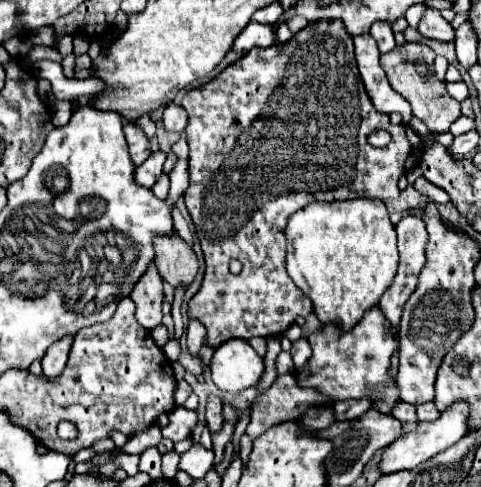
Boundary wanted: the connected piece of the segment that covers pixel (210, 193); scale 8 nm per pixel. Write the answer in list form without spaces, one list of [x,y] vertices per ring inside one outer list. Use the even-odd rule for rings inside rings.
[[[333,20],[333,22],[317,22],[317,24],[309,24],[307,28],[303,28],[301,32],[297,32],[287,44],[277,44],[277,46],[269,46],[269,48],[253,48],[249,50],[241,60],[237,60],[235,64],[227,66],[217,78],[213,78],[211,82],[207,82],[201,88],[189,90],[183,96],[183,108],[189,114],[189,124],[185,128],[187,132],[187,142],[189,142],[189,188],[185,190],[183,198],[185,198],[185,206],[193,218],[193,224],[197,228],[197,236],[203,248],[203,256],[205,256],[205,278],[201,282],[201,290],[189,300],[189,318],[197,318],[205,324],[207,328],[207,342],[217,348],[217,344],[229,340],[229,338],[253,338],[253,336],[279,336],[283,334],[289,324],[295,322],[297,316],[307,316],[311,314],[311,302],[309,298],[295,286],[295,282],[289,278],[287,268],[285,268],[285,246],[287,246],[287,238],[285,238],[285,228],[287,228],[287,220],[289,216],[293,216],[297,210],[305,208],[309,202],[333,202],[333,200],[353,200],[353,198],[371,198],[371,200],[389,200],[389,198],[397,198],[399,196],[399,188],[397,188],[397,180],[407,174],[409,170],[413,170],[419,160],[421,160],[422,138],[411,128],[407,128],[405,124],[389,124],[389,116],[381,114],[373,108],[365,86],[361,82],[357,64],[355,64],[355,56],[353,56],[353,40],[349,38],[345,26],[341,26],[341,22]],[[293,100],[299,100],[299,108],[291,108]],[[373,130],[387,130],[393,134],[391,142],[385,148],[375,148],[367,142],[367,136]],[[231,260],[239,260],[243,264],[243,270],[239,274],[231,274],[229,272],[229,262]]]

